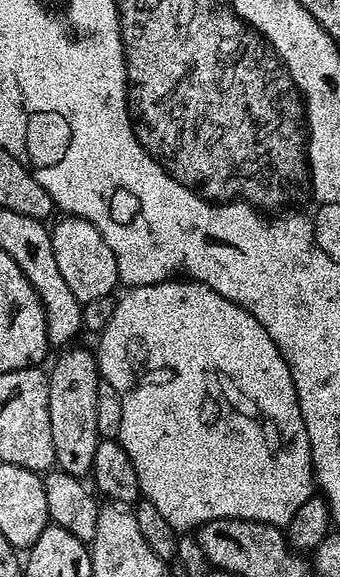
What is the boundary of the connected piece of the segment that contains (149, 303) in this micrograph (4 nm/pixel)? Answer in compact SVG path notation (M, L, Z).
M168 281L133 287L124 292L123 296L120 294L116 298L109 325L105 325L105 329L98 332L97 362L102 382L113 385L113 389L117 389L121 397L121 433L118 441L125 453L129 453L133 469L137 469L140 496L155 506L161 517L165 517L165 521L169 521L169 525L177 533L194 532L202 523L214 519L248 519L286 528L287 523L293 521L293 513L297 513L297 509L301 509L301 505L305 505L305 501L313 497L316 490L315 466L311 463L309 433L301 417L291 370L285 357L281 357L273 337L265 333L257 317L250 315L244 307L238 307L233 301L221 297L221 293L209 289L203 283Z

